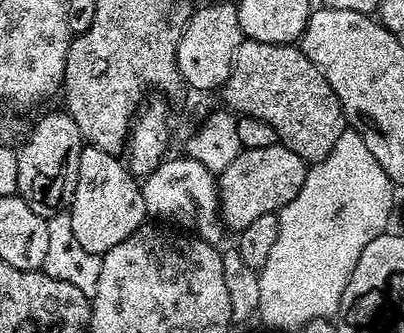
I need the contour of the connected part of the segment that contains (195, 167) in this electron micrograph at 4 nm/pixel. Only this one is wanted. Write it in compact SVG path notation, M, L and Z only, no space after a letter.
M187 156L167 157L154 171L141 179L140 185L146 213L151 219L169 224L179 231L189 232L203 238L205 242L221 243L224 227L222 215L218 213L218 179L199 160Z

